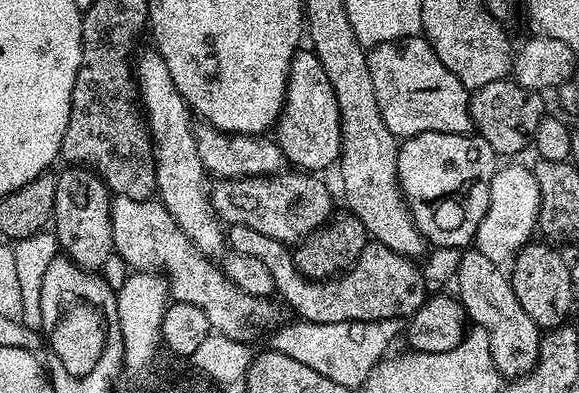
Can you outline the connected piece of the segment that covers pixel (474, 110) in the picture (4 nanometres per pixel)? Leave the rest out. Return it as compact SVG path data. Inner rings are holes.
M513 78L487 82L487 86L472 89L469 98L469 113L473 119L476 135L483 137L491 145L491 150L497 152L498 157L516 157L513 156L516 152L530 147L535 126L539 126L541 117L546 115L544 98L546 97L540 91L525 89Z

